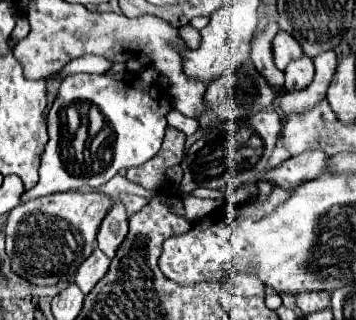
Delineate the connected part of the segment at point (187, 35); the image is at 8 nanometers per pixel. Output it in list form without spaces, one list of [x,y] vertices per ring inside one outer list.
[[[189,24],[187,26],[181,26],[179,28],[179,38],[185,42],[185,46],[189,46],[190,49],[196,49],[199,46],[199,30],[191,28]]]

